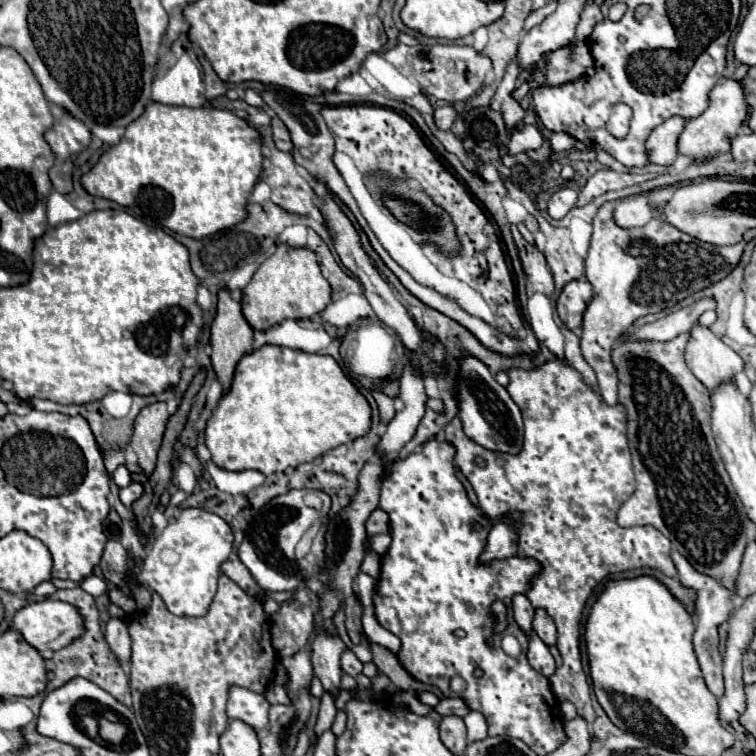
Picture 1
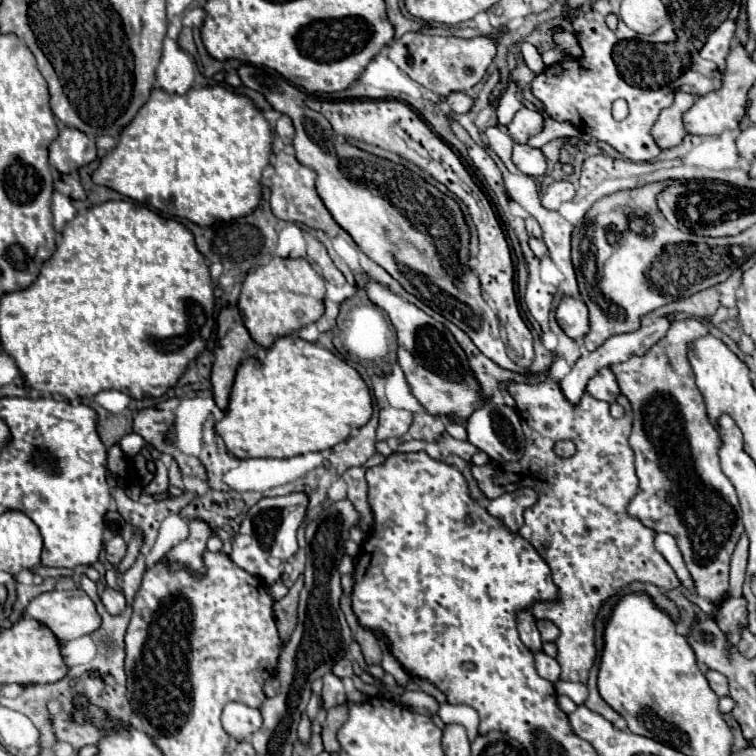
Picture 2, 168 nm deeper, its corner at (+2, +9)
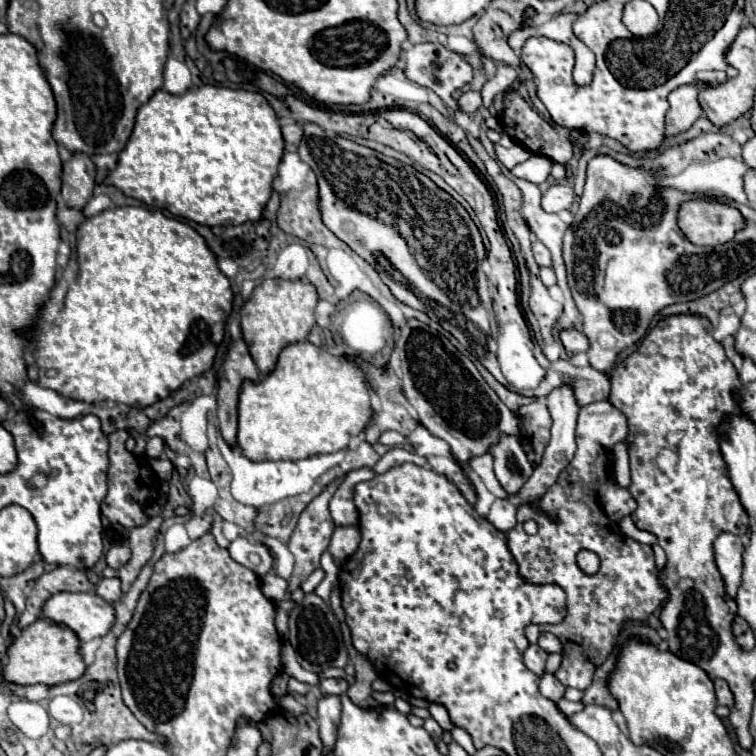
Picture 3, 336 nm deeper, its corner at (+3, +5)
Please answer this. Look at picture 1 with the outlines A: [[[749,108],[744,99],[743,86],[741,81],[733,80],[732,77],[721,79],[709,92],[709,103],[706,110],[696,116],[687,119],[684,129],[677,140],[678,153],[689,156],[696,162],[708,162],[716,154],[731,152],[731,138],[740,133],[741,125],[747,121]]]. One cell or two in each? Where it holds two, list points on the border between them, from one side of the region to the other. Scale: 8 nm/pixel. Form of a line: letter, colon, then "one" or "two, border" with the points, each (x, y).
A: one

